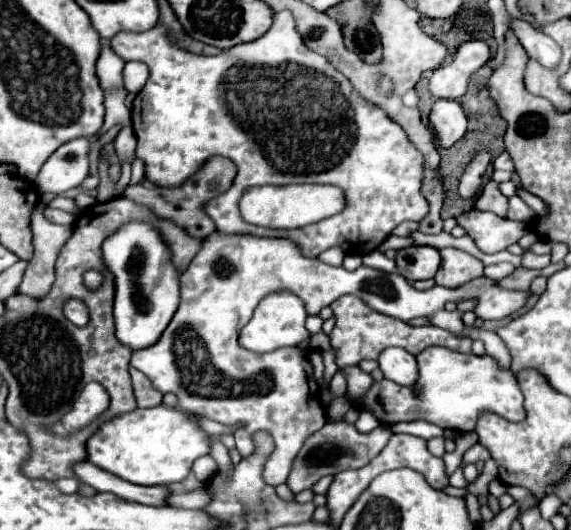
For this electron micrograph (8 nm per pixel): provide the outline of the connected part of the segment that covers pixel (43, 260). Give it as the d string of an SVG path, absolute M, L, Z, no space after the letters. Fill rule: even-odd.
M44 203L34 205L32 213L32 233L34 233L34 257L28 261L26 273L18 287L18 293L30 295L34 299L44 297L54 283L54 263L56 257L72 233L72 227L64 229L60 225L48 223L42 217Z

